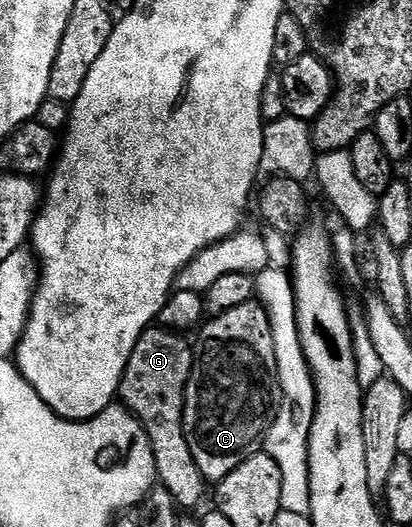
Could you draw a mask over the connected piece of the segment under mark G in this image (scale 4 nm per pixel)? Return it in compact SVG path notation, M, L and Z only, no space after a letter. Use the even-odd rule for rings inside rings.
M162 325L148 327L145 333L141 333L137 345L133 345L133 353L125 365L118 393L122 406L145 429L153 449L158 482L169 489L179 509L197 506L209 490L201 469L197 469L197 461L193 461L189 441L183 432L183 402L195 360L192 344L187 344L183 339L186 338L182 334L169 331Z

